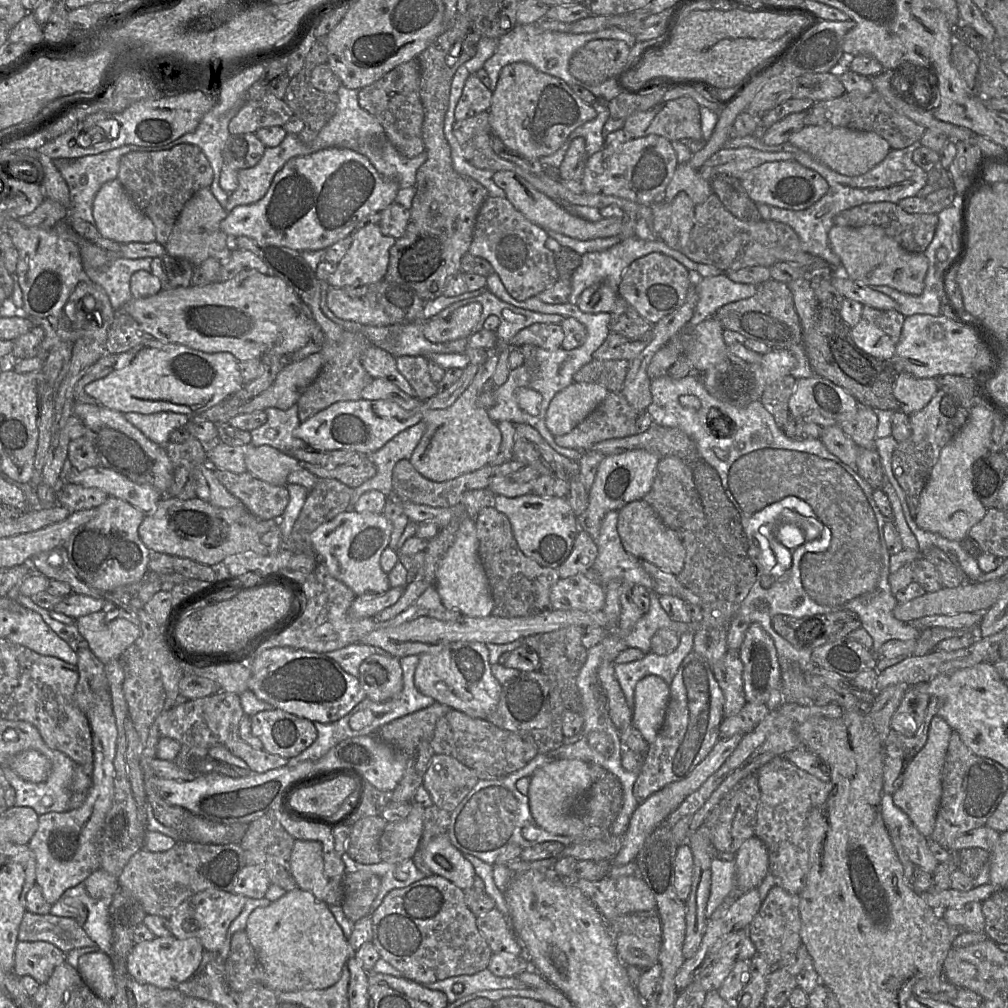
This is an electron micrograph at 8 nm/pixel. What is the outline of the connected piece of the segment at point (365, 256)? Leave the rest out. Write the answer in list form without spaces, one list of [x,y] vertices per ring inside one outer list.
[[[368,224],[362,228],[356,228],[351,234],[352,242],[337,268],[328,279],[330,287],[341,288],[351,285],[370,285],[383,280],[388,264],[389,249],[396,239],[383,235],[378,224]]]

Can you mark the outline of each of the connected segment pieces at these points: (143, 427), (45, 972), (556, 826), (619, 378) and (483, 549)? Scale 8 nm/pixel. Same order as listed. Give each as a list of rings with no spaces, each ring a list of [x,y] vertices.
[[[171,411],[153,414],[130,412],[125,413],[124,416],[148,439],[161,446],[165,446],[170,441],[172,431],[184,427],[190,419],[186,414]]]
[[[18,941],[13,972],[19,978],[31,976],[40,985],[46,984],[54,969],[65,961],[66,953],[51,943]]]
[[[563,759],[537,768],[530,777],[528,789],[529,807],[536,824],[545,831],[568,836],[573,808],[576,801],[592,784],[588,764],[578,759]]]
[[[594,360],[581,367],[573,376],[575,383],[596,383],[610,393],[621,393],[629,363],[624,360]]]
[[[494,507],[483,508],[475,518],[475,525],[479,543],[478,555],[494,602],[491,615],[513,618],[540,614],[553,609],[550,602],[550,591],[552,586],[560,579],[557,568],[543,567],[525,556],[516,542],[509,519]]]

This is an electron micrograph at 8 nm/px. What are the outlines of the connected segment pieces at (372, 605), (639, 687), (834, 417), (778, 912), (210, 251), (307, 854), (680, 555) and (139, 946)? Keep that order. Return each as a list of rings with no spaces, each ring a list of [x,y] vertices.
[[[395,587],[383,593],[366,593],[356,596],[350,609],[351,618],[373,618],[385,608],[394,605],[402,596],[405,587]]]
[[[646,676],[639,680],[635,686],[632,726],[641,733],[648,745],[656,739],[663,724],[669,698],[670,685],[658,676]]]
[[[821,376],[798,379],[789,400],[790,416],[806,423],[817,424],[822,428],[850,421],[857,411],[858,402],[850,394]]]
[[[774,885],[750,923],[748,934],[756,954],[763,957],[770,966],[777,967],[802,945],[800,930],[799,895]]]
[[[210,187],[198,190],[184,205],[166,244],[166,253],[188,260],[192,265],[199,265],[208,258],[217,259],[220,264],[229,259],[232,250],[231,238],[220,229],[220,223],[228,215]]]
[[[295,840],[290,857],[290,871],[301,890],[323,901],[329,879],[324,874],[322,844],[315,840]]]
[[[643,499],[628,503],[618,511],[617,530],[625,551],[631,555],[675,576],[683,570],[686,550],[680,537],[662,522],[655,510]]]
[[[155,937],[134,944],[127,956],[126,968],[129,976],[140,983],[152,984],[159,989],[176,989],[199,970],[203,953],[204,948],[197,938]]]

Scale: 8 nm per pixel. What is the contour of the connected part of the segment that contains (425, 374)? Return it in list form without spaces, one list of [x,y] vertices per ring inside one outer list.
[[[423,356],[396,357],[398,372],[407,380],[416,393],[416,398],[422,402],[439,392],[429,374],[428,359]]]

